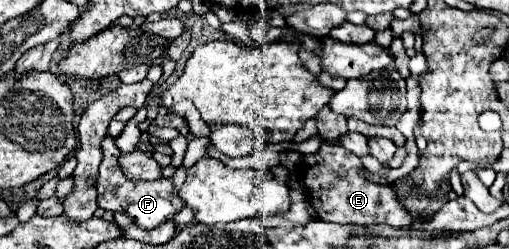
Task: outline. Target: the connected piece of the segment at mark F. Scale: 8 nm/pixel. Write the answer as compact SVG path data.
M105 136L101 142L103 148L103 162L99 166L99 180L97 180L97 204L103 210L111 210L111 212L123 212L131 218L133 224L137 224L143 230L151 230L157 228L159 224L171 220L181 208L183 202L179 200L179 196L173 194L173 182L171 178L161 178L155 182L143 182L143 180L129 180L121 166L119 166L119 156L121 150L115 146L115 140Z

